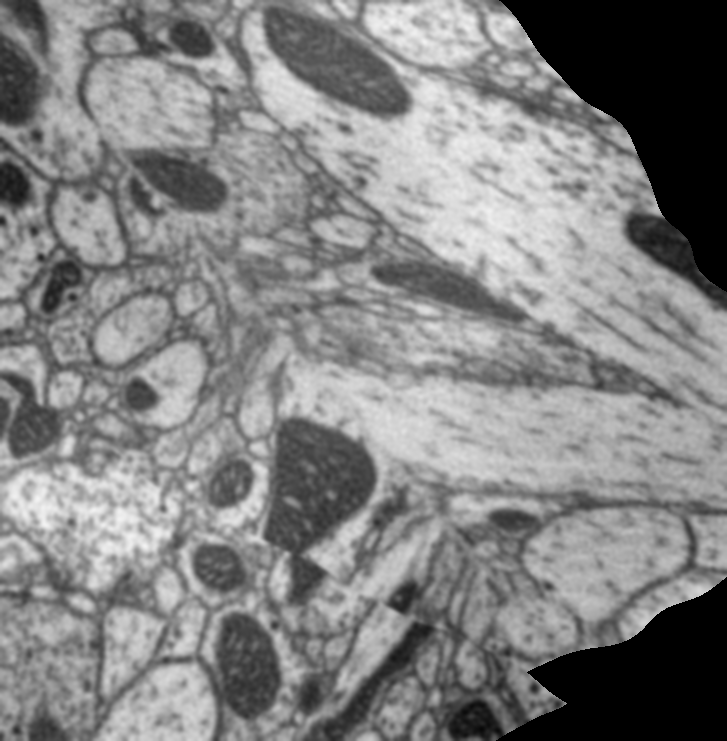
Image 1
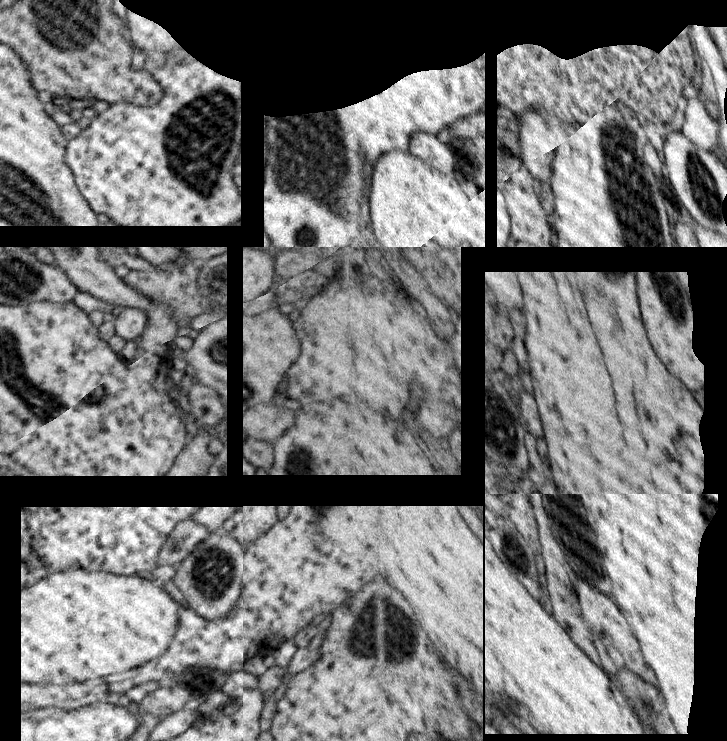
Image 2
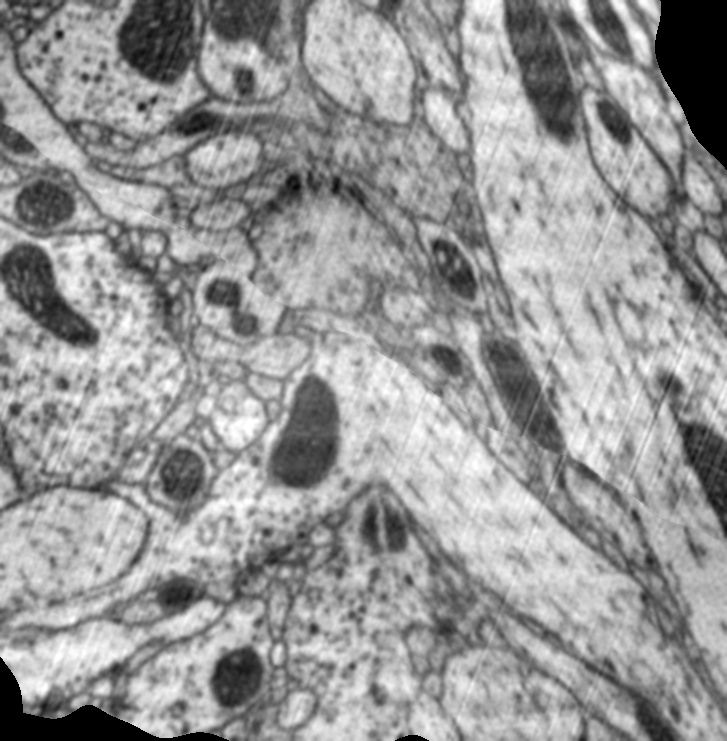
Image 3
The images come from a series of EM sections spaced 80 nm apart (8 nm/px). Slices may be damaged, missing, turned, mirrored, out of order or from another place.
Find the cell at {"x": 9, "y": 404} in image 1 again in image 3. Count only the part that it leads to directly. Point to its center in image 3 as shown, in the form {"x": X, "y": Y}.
{"x": 42, "y": 204}

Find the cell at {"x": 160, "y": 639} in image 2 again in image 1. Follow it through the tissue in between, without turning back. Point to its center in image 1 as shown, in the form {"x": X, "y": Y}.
{"x": 157, "y": 733}

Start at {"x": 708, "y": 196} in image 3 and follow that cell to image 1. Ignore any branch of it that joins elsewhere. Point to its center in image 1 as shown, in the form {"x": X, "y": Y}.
{"x": 507, "y": 29}

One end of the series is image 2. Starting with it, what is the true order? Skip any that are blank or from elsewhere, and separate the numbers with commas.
2, 3, 1

